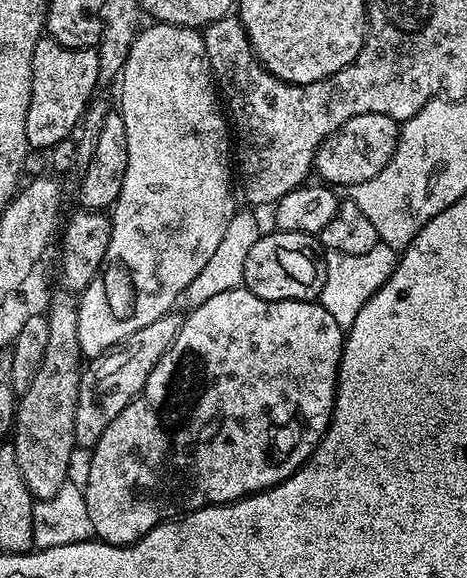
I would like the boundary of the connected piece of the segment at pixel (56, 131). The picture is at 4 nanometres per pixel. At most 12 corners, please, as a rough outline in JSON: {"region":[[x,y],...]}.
{"region":[[35,45],[30,148],[70,138],[101,79],[88,47]]}

